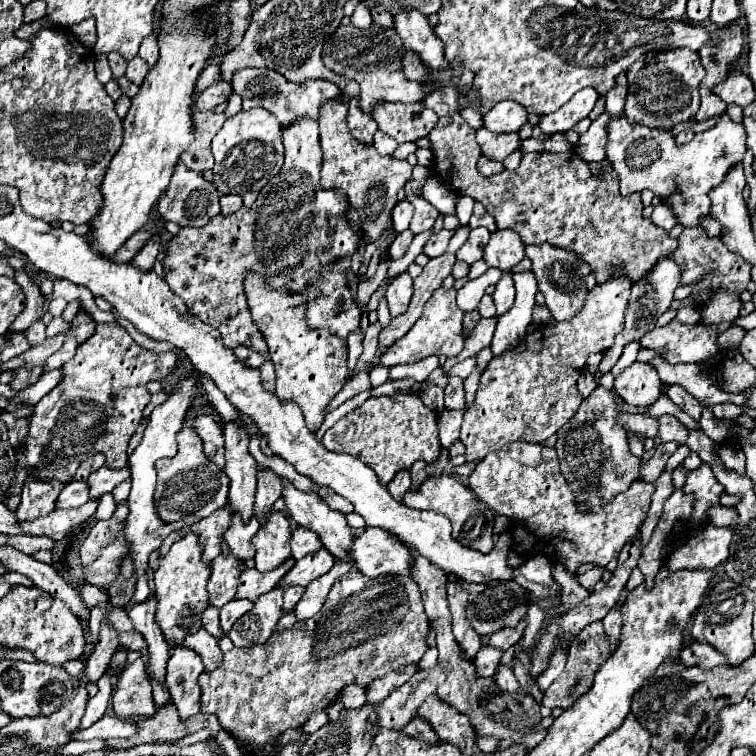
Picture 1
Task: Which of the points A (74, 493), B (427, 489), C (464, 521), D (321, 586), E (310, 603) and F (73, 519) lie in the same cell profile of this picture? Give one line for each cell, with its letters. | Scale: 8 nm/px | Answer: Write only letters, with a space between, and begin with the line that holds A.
A
B C
D E
F

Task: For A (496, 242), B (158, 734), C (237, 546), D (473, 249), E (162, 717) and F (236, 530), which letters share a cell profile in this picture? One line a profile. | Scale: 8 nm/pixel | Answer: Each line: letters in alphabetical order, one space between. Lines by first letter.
A
B E
C F
D

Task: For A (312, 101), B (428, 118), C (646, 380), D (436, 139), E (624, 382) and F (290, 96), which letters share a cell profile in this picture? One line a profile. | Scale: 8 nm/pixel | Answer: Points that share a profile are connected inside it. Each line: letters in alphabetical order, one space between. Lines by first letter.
A F
B
C E
D

